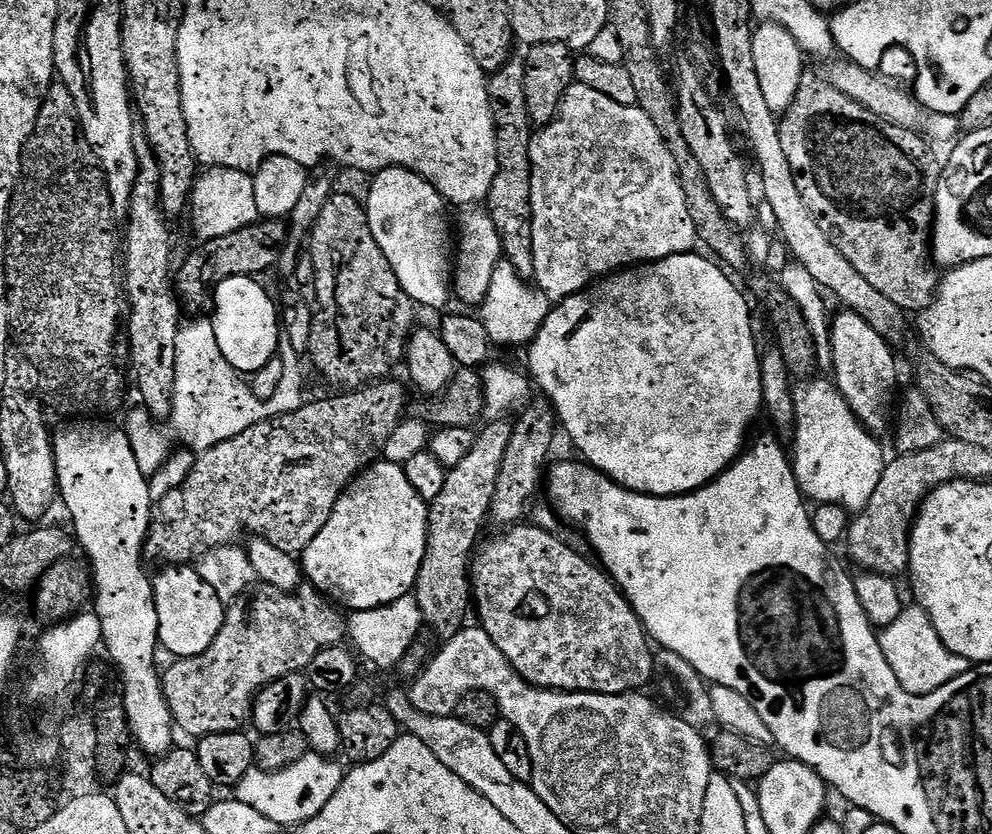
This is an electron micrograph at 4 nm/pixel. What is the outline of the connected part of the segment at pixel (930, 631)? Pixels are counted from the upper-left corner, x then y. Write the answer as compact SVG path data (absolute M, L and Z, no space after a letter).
M905 606L902 614L898 614L890 626L883 628L879 638L882 654L886 654L894 678L898 678L911 696L929 696L934 690L946 686L946 682L954 682L954 678L970 671L970 661L954 654L944 644L925 608Z

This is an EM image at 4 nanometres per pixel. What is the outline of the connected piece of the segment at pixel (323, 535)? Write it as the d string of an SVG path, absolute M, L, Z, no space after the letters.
M383 458L371 463L338 498L326 526L302 553L302 572L313 589L352 612L374 610L409 595L426 554L428 504L410 486L403 467Z

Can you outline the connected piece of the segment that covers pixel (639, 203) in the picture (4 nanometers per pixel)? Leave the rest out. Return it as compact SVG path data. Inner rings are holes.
M573 82L561 98L555 118L533 135L530 162L532 163L532 233L534 234L534 270L536 271L534 284L544 293L548 301L559 302L570 298L574 294L585 291L589 286L595 285L601 278L633 266L651 264L671 256L687 256L695 249L692 247L697 247L697 229L691 220L686 190L682 188L680 171L674 162L674 154L670 154L662 134L658 134L658 126L654 126L654 122L650 122L650 118L646 118L644 111L636 104L622 106L622 102L613 102L610 98L606 98L606 94L598 94L598 90L590 90L590 86Z

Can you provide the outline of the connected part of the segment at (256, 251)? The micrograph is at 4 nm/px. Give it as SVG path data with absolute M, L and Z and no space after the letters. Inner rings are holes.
M261 219L234 234L222 238L210 238L197 243L197 248L184 260L184 265L174 272L174 288L181 305L204 304L213 299L217 284L232 276L263 277L263 272L275 269L280 262L280 255L290 242L290 228L283 219Z

